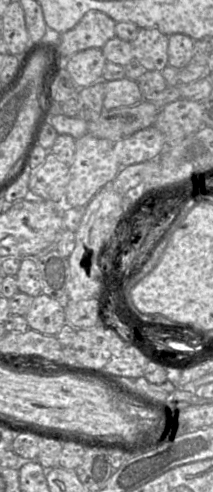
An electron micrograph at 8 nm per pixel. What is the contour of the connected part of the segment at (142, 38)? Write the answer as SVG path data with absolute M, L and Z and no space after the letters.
M141 28L137 38L131 42L134 59L143 65L147 71L162 71L168 66L168 42L169 36L157 29Z

